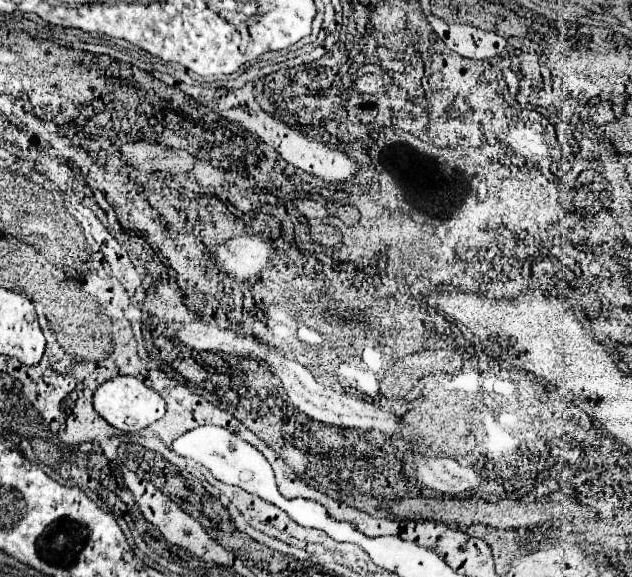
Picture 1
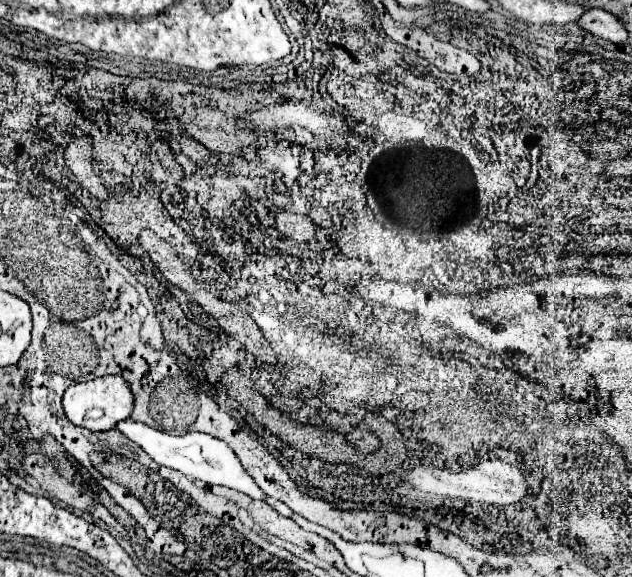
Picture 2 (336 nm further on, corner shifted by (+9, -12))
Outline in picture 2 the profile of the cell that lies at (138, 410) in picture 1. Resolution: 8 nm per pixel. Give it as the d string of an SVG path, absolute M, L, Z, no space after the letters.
M103 375L87 383L75 383L63 395L63 409L67 419L73 425L85 427L89 431L113 429L119 421L125 421L131 417L133 405L135 405L135 397L129 389L129 383L119 375Z

